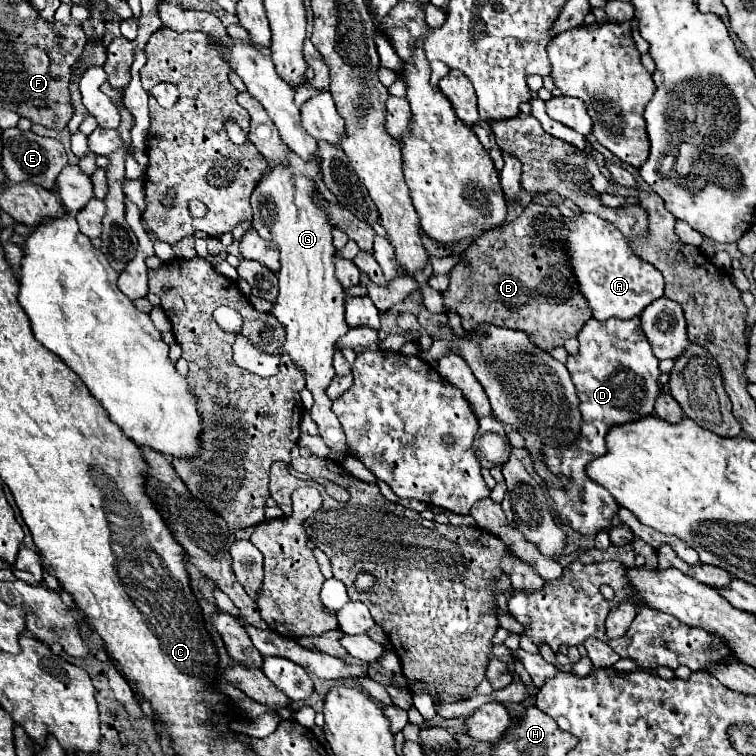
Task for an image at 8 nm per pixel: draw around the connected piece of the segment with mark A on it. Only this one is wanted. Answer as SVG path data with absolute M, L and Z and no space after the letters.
M580 214L580 216L572 216L572 218L562 218L562 222L566 226L568 234L556 236L552 242L560 244L562 250L566 252L568 264L570 264L570 270L576 278L580 294L586 298L586 304L592 310L592 316L596 320L608 320L612 316L620 318L620 320L630 320L630 318L638 316L648 304L652 304L654 300L664 296L664 278L660 276L660 272L656 272L656 268L652 268L652 264L640 260L628 248L626 238L622 236L622 232L614 224L602 220L596 214Z

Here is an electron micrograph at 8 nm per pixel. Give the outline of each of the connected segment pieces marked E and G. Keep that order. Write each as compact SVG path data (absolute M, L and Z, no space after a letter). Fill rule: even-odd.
M8 128L2 132L2 140L4 140L4 150L2 150L2 166L6 170L6 176L10 180L10 184L18 184L18 182L34 182L46 190L54 190L56 186L56 176L62 172L64 164L68 162L64 146L54 140L54 138L42 138L36 136L34 132L22 132L18 128Z
M248 92L238 94L238 104L248 110L252 124L248 138L258 148L258 152L268 160L274 162L272 172L260 180L258 188L250 196L252 204L252 224L256 232L264 238L274 242L280 248L280 272L278 272L278 300L270 310L272 316L284 326L284 352L292 358L294 366L304 372L306 388L312 392L314 404L310 410L312 420L318 424L320 434L326 438L334 430L338 434L338 458L336 462L344 462L346 454L346 440L342 438L342 428L336 414L330 410L330 398L326 394L328 384L334 378L332 368L332 354L334 346L340 336L344 336L350 328L344 320L344 288L334 276L334 246L332 246L332 226L324 216L324 210L314 204L316 186L312 178L320 176L320 166L316 162L308 164L300 160L290 148L284 146L280 140L276 126L268 120L262 104L258 104ZM288 158L290 166L282 166L280 160ZM330 432L330 434L328 434Z

